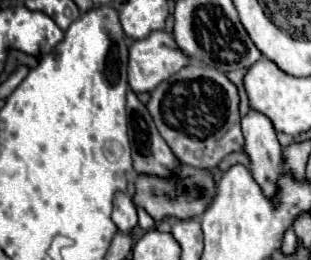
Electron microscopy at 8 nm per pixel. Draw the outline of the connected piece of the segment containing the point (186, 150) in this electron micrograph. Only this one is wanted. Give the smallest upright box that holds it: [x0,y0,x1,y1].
[147,65,243,169]

